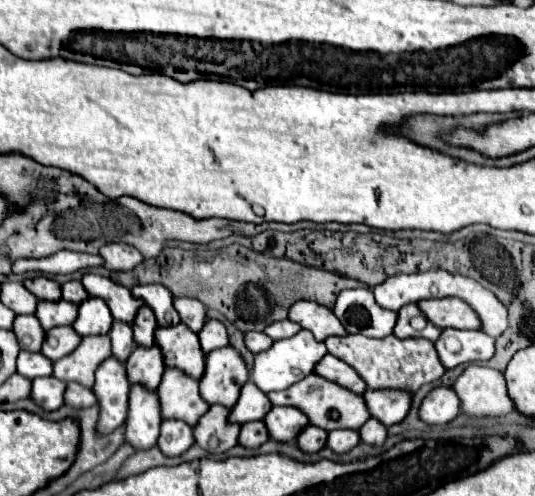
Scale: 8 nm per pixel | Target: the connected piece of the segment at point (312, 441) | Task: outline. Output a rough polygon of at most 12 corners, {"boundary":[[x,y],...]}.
{"boundary":[[315,426],[299,434],[301,450],[317,452],[327,442],[327,432]]}

